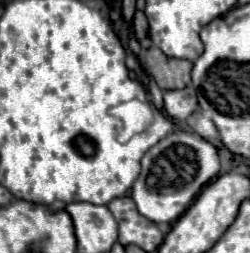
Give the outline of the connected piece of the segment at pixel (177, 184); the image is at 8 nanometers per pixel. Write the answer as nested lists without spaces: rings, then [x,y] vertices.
[[[172,132],[144,154],[142,170],[130,190],[130,196],[136,202],[138,212],[150,222],[174,222],[192,204],[202,186],[218,174],[218,170],[218,152],[210,142],[196,138],[190,132]]]

